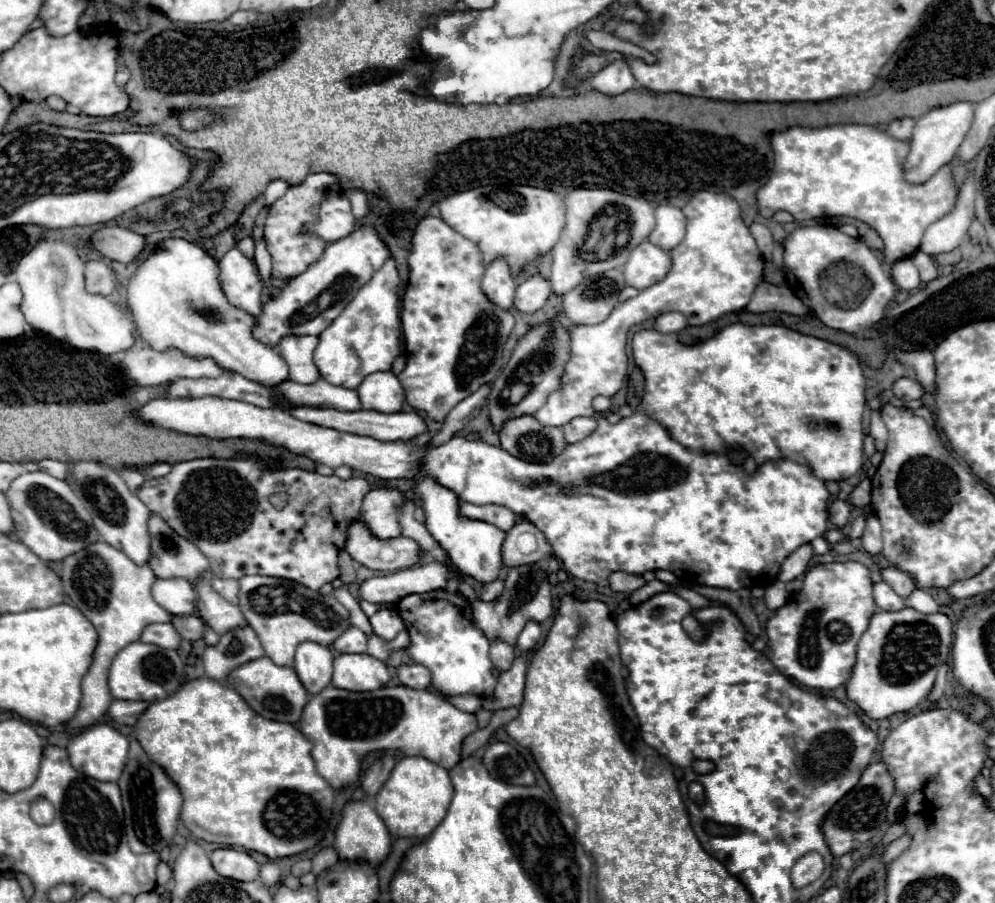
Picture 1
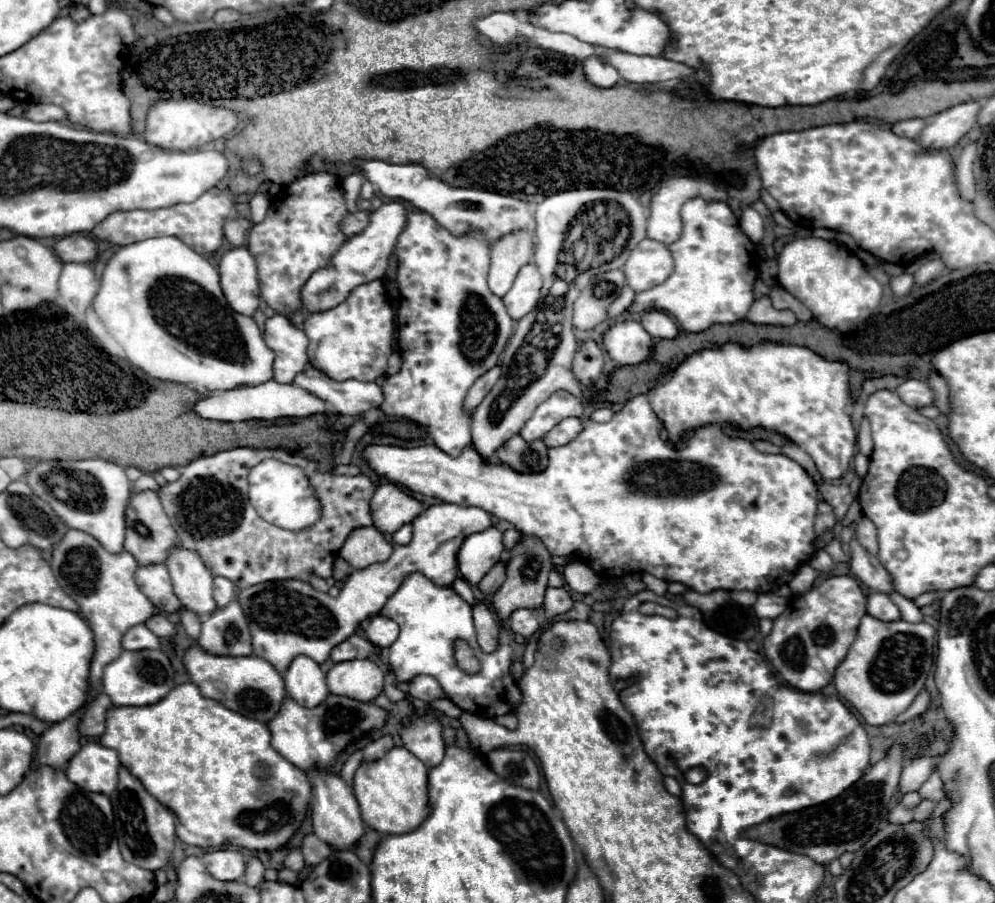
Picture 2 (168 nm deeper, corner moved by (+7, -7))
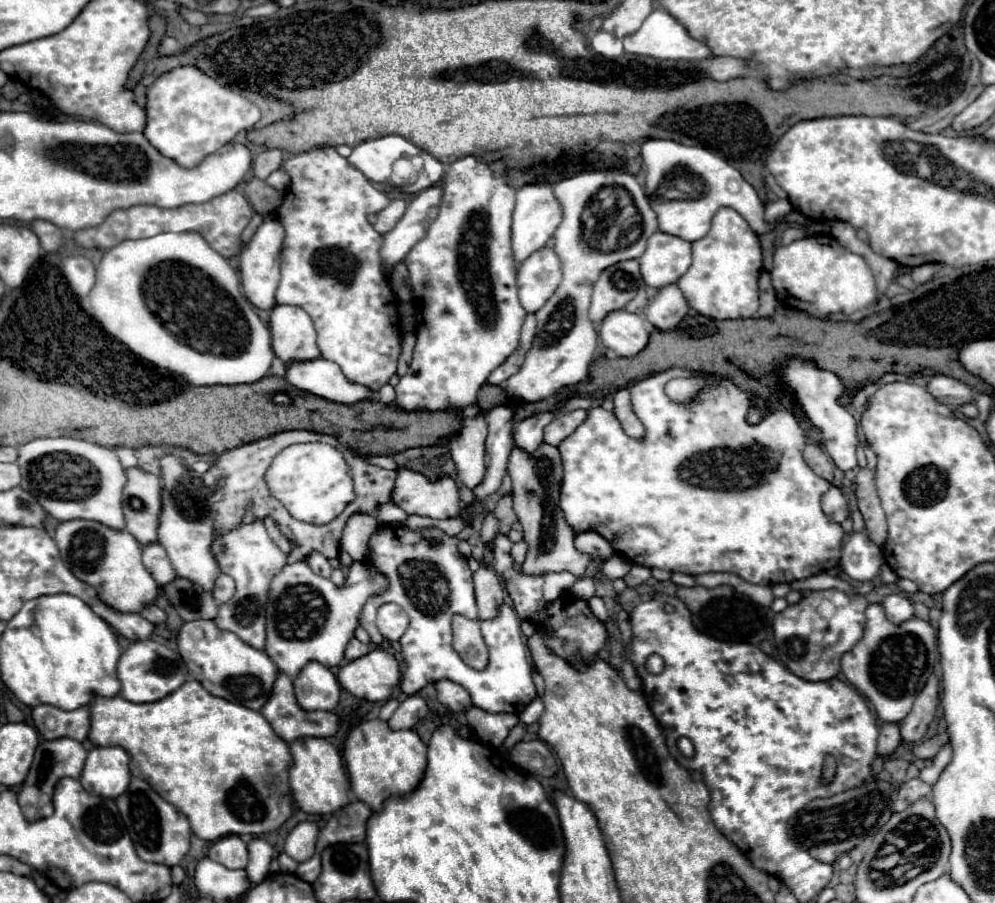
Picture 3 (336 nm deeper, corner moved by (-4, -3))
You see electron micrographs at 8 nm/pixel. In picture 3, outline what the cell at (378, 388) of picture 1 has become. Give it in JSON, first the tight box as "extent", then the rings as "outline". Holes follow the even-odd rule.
{"extent":[286,359,376,405],"outline":[[[312,359],[302,363],[292,361],[286,365],[286,381],[300,391],[308,391],[312,395],[344,405],[374,399],[376,395],[376,391],[370,387],[348,381],[336,363],[326,359]]]}

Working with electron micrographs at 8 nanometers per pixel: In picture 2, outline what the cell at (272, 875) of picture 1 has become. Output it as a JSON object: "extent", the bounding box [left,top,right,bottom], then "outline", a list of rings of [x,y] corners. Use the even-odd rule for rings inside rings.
{"extent":[243,857,263,887],"outline":[[[251,857],[247,861],[247,869],[245,869],[245,877],[243,881],[249,885],[249,887],[259,887],[263,883],[263,863],[257,859],[257,857]]]}

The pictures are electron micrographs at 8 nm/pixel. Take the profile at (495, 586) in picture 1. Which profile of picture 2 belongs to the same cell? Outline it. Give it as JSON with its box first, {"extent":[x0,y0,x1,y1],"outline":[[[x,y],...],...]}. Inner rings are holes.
{"extent":[479,561,505,595],"outline":[[[499,561],[479,583],[479,591],[485,595],[493,595],[505,581],[505,565]]]}

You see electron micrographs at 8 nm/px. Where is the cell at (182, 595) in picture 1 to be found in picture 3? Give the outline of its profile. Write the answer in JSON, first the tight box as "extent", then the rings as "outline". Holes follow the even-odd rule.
{"extent":[142,543,176,587],"outline":[[[160,543],[146,545],[142,549],[142,561],[158,587],[166,587],[168,583],[176,581],[176,571],[172,569],[172,563],[168,561],[168,555],[164,553]]]}

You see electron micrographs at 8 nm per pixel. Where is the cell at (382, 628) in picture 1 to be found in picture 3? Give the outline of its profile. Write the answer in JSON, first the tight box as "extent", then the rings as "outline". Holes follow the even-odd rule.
{"extent":[376,603,408,641],"outline":[[[388,603],[378,609],[376,625],[388,641],[398,641],[408,629],[408,615],[404,613],[404,609],[400,609],[400,605]]]}

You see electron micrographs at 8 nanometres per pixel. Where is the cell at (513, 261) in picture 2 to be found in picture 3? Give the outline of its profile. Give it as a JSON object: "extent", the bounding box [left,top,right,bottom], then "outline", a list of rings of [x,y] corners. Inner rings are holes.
{"extent":[512,183,560,267],"outline":[[[548,183],[526,185],[526,187],[518,189],[516,207],[514,207],[514,215],[512,215],[512,251],[514,251],[516,267],[520,267],[524,263],[524,259],[528,259],[534,251],[548,245],[558,223],[560,223],[560,205],[556,205],[552,187]]]}

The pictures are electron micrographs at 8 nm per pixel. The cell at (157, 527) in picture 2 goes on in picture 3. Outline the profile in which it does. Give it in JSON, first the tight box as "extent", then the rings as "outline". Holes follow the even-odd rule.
{"extent":[124,469,164,547],"outline":[[[126,469],[128,485],[124,487],[126,531],[146,547],[158,541],[158,523],[162,513],[164,481],[142,469]]]}

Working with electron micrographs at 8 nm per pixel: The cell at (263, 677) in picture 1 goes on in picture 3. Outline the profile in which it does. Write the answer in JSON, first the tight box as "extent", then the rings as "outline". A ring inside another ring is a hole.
{"extent":[178,621,278,711],"outline":[[[214,621],[184,623],[178,633],[178,651],[188,673],[212,695],[260,711],[272,697],[272,685],[278,677],[276,663],[260,649],[252,649],[234,633],[216,629]]]}

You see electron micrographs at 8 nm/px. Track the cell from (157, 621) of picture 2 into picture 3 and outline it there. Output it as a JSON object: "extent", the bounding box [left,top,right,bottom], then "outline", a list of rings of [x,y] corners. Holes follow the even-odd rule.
{"extent":[140,605,168,625],"outline":[[[148,605],[148,607],[144,607],[144,611],[140,613],[142,617],[146,617],[150,623],[154,623],[154,625],[160,625],[160,623],[166,623],[166,619],[168,619],[168,615],[160,609],[160,607],[156,607],[156,605]]]}

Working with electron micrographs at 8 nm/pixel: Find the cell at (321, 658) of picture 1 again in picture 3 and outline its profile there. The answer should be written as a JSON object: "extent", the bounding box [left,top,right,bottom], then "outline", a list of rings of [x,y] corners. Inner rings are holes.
{"extent":[294,661,340,709],"outline":[[[310,661],[294,679],[294,691],[302,709],[334,709],[340,697],[340,683],[328,667]]]}

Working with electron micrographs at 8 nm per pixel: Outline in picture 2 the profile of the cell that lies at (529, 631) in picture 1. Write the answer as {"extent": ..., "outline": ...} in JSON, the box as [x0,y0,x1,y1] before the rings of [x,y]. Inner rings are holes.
{"extent":[509,609,541,639],"outline":[[[517,609],[509,617],[509,627],[513,633],[529,639],[539,629],[539,621],[537,621],[539,615],[541,615],[541,609]]]}

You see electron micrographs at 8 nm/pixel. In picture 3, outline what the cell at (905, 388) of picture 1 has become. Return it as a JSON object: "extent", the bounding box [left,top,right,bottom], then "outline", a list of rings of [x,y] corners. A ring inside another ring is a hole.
{"extent":[926,375,974,407],"outline":[[[946,375],[930,377],[926,383],[926,391],[944,405],[956,405],[958,407],[964,403],[972,403],[972,399],[974,399],[972,387],[968,387],[966,383],[960,383],[952,377],[946,377]]]}

